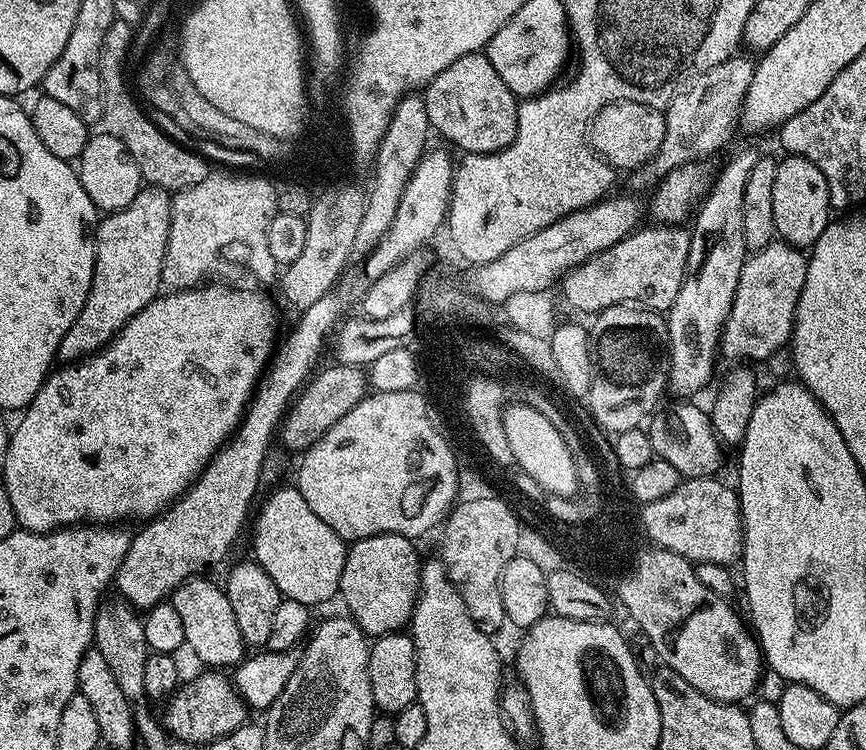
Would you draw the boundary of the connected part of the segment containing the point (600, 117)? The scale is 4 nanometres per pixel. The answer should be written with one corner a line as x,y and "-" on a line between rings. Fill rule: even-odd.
620,100
617,104
607,104
590,121
590,143
596,155
604,157
617,170
635,170
651,160
664,141
666,128
661,109
629,100

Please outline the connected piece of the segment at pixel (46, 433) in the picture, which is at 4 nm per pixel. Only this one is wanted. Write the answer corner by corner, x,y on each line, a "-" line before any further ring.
209,282
199,288
165,291
146,306
142,306
142,310
138,310
138,314
134,314
134,318
130,318
130,322
126,322
126,326
122,326
118,335
100,351
92,356
85,356
79,362
68,362
60,366
64,368
57,367
45,379
44,385
40,387
31,404
23,409
21,416
24,417
17,422
16,428
14,424
11,429
6,462
2,465
2,486
6,494
10,494
17,525
23,531
54,532
58,528
71,528
75,525
112,526
117,522
126,522
122,520
144,522
159,516
199,478
202,470
224,447
243,420
278,344
275,302
264,293
267,291
257,290
255,287
240,287
244,286
233,286
228,282

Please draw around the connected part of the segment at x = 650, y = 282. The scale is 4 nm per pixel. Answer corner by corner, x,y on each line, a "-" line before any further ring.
656,224
652,228
637,227
636,231
622,238
597,256
592,256
585,264
579,264
563,277
564,300
576,312
595,314
615,304
635,304
641,308
650,308
654,312
667,313
688,271
688,255
692,245
692,233
687,227
675,224

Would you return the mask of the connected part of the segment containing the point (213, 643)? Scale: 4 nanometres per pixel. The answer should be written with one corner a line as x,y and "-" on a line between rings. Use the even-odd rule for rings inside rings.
208,578
185,580
173,590
170,602
182,617
187,651
192,651
209,669
228,670
245,659
246,645
238,630
238,622
234,619
230,598
219,583
204,579

